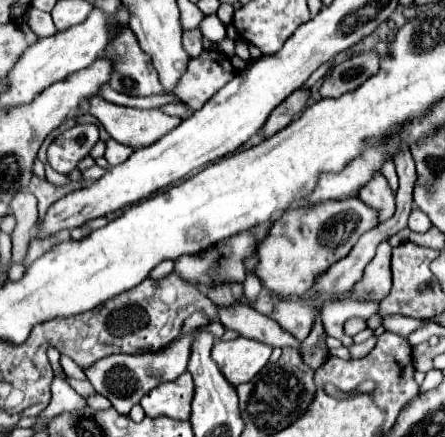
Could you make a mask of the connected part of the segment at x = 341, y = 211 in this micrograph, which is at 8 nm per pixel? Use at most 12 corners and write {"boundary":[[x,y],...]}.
{"boundary":[[359,197],[291,209],[259,245],[269,293],[301,297],[377,225]]}

